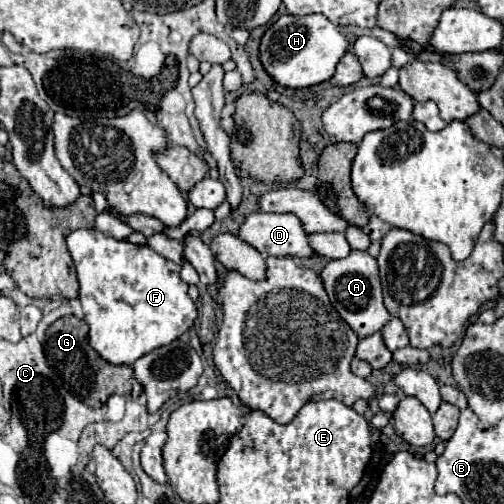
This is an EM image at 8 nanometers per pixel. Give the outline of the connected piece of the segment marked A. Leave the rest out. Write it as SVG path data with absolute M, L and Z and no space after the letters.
M353 250L347 258L331 260L323 268L321 280L329 294L331 304L341 314L341 318L353 328L353 332L357 332L359 338L379 332L389 322L391 314L387 314L387 308L383 304L383 290L381 290L377 260L369 252Z

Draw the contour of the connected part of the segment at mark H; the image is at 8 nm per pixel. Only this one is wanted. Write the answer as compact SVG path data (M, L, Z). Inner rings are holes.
M285 14L265 30L259 44L259 60L271 80L279 86L307 88L329 80L335 74L335 66L347 48L347 38L325 16L309 14L301 18Z

